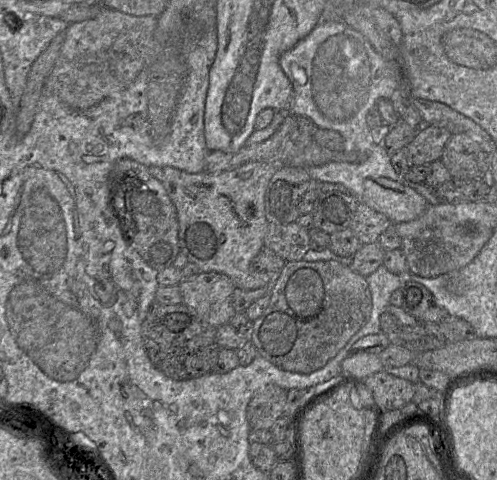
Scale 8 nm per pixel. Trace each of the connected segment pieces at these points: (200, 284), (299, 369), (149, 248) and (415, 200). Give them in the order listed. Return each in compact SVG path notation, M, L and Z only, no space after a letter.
M199 272L178 284L182 303L204 322L218 327L229 323L236 311L233 306L235 285L218 272Z
M334 260L327 261L286 261L281 271L274 276L269 292L270 302L267 309L252 323L252 330L249 340L257 350L257 354L277 366L278 368L301 374L310 374L321 369L326 363L334 358L337 353L347 344L350 338L355 335L368 321L372 312L372 297L366 277L353 271L350 266L343 265Z
M122 158L110 173L110 191L110 205L141 258L157 271L171 266L180 252L179 228L175 206L163 183L150 174L148 166Z
M367 178L364 181L361 201L387 217L391 223L409 222L419 218L428 208L425 197L405 181Z

